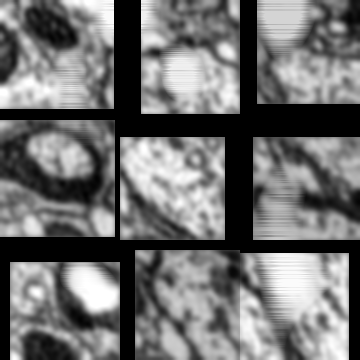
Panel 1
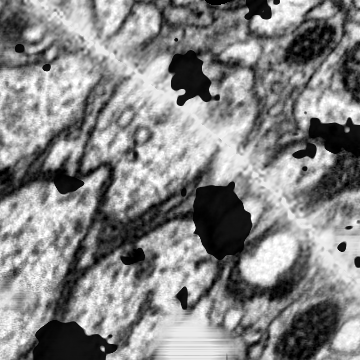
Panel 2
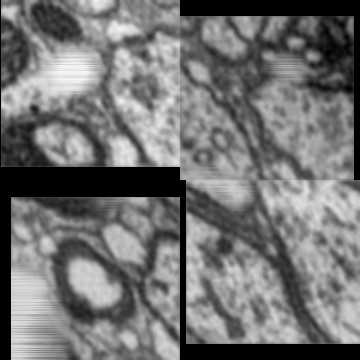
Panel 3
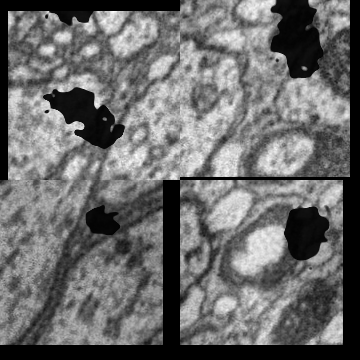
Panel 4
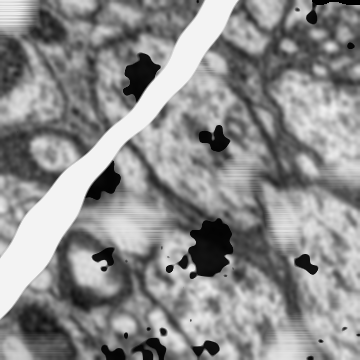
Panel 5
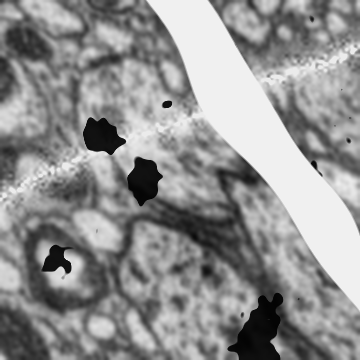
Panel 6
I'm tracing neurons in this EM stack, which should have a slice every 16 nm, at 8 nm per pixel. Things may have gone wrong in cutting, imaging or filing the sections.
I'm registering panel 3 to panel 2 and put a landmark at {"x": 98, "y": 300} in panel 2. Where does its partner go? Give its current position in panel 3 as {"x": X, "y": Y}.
{"x": 259, "y": 291}

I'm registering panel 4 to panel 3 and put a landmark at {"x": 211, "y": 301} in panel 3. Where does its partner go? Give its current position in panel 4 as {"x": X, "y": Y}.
{"x": 136, "y": 301}

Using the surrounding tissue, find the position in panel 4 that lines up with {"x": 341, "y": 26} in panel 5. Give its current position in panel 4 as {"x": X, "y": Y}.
{"x": 37, "y": 29}

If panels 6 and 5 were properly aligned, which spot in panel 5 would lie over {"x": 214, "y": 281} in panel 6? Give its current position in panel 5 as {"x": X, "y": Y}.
{"x": 246, "y": 283}

